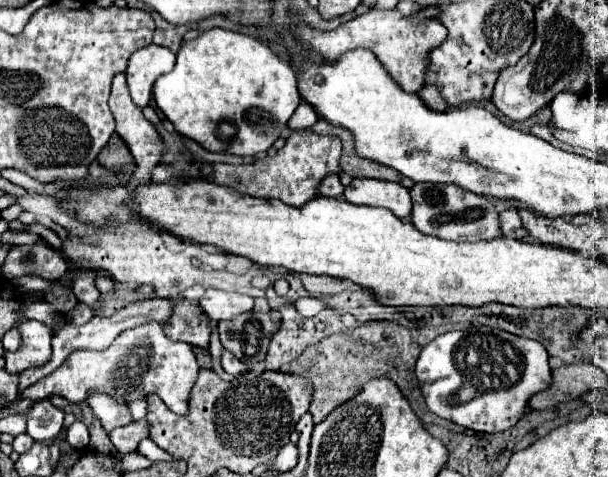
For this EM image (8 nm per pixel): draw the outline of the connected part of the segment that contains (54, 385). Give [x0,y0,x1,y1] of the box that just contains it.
[21,322,199,416]

